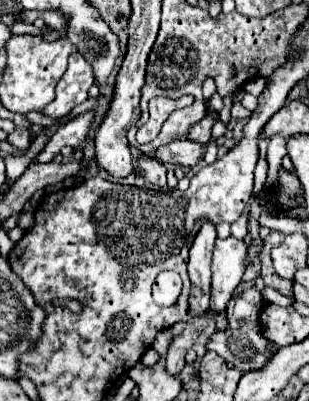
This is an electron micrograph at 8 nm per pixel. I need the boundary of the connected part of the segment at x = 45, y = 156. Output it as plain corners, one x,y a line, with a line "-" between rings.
84,112
82,116
70,120
68,124
60,126
54,136
46,142
46,146
40,150
40,154
34,158
36,164
48,164
52,162
52,158
56,154
60,154
60,150
64,146
70,146
70,148
80,148
90,132
90,126
92,126
92,112

